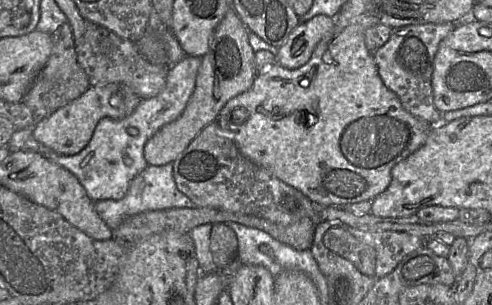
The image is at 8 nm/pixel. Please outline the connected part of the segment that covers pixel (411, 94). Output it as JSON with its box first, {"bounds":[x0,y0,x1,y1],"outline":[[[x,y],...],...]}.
{"bounds":[372,22,453,125],"outline":[[[453,22],[395,28],[390,39],[381,48],[372,52],[378,73],[386,87],[398,96],[407,112],[430,125],[437,125],[442,120],[442,113],[434,106],[432,89],[434,57],[440,42],[453,30]]]}

